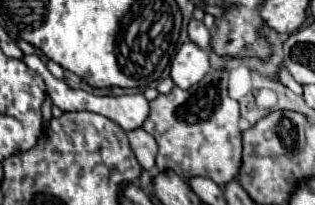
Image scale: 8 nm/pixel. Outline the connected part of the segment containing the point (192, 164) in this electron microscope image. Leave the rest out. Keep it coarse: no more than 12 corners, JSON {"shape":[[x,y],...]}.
{"shape":[[227,71],[151,101],[155,171],[219,187],[239,177]]}

